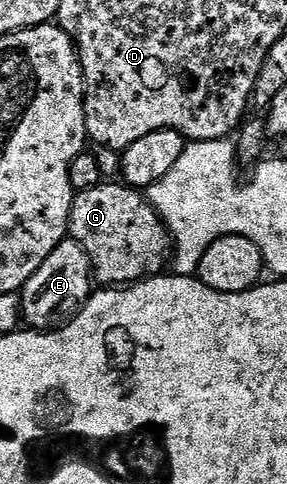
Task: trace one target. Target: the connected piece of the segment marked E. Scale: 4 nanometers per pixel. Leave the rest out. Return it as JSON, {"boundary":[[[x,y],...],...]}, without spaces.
{"boundary":[[[60,239],[52,252],[38,261],[35,273],[21,289],[21,316],[35,330],[51,330],[62,325],[72,314],[79,311],[84,300],[91,295],[93,285],[91,258],[76,240]]]}

